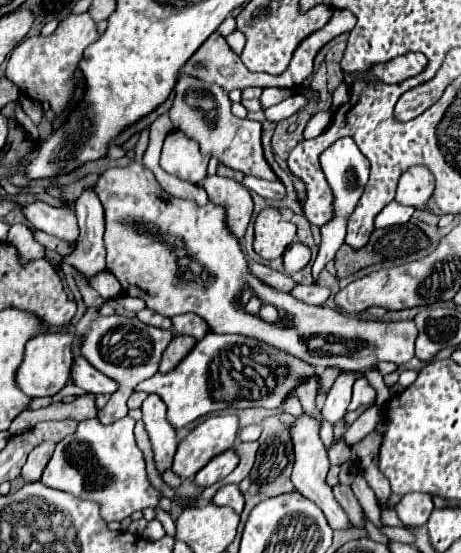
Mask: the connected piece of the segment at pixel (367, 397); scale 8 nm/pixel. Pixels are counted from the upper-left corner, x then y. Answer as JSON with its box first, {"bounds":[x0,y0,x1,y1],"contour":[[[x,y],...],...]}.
{"bounds":[348,377,376,411],"contour":[[[360,377],[360,379],[354,383],[354,397],[352,397],[352,403],[350,403],[348,411],[354,411],[354,409],[358,409],[358,407],[362,407],[362,405],[374,403],[374,397],[376,397],[376,393],[374,393],[374,389],[370,387],[370,383],[368,383],[364,377]]]}

